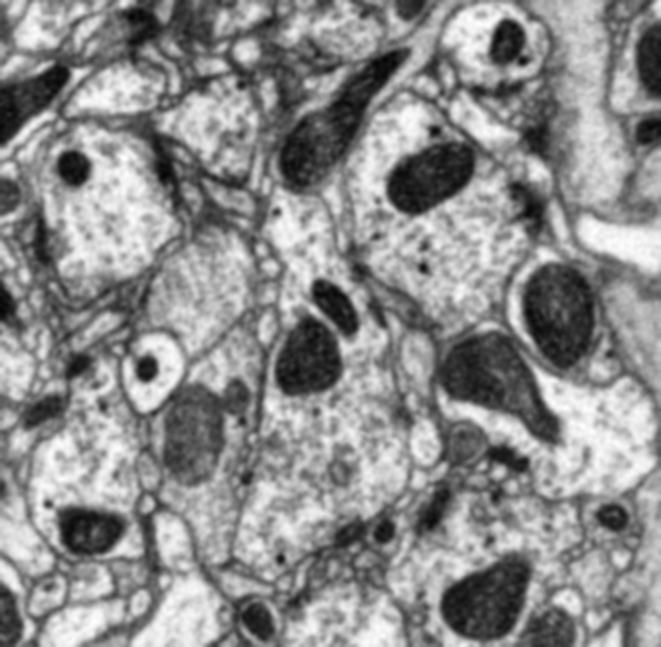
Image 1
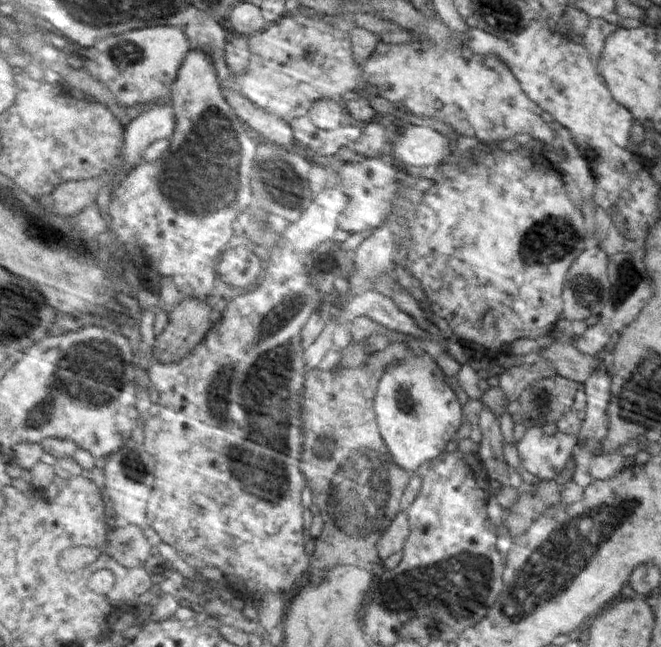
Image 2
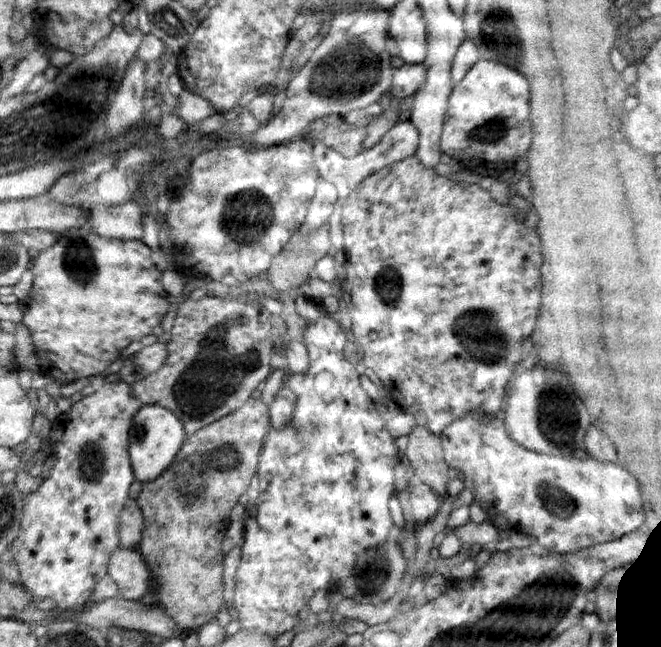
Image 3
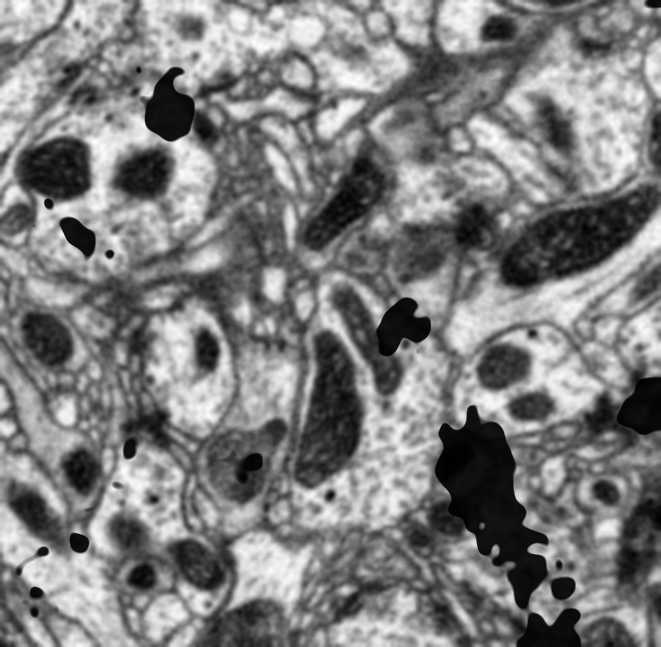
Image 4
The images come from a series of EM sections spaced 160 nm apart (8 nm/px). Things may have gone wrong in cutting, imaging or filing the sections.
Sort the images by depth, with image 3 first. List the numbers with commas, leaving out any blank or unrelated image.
3, 1, 2, 4

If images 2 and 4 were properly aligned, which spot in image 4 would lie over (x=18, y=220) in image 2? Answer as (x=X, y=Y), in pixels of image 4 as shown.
(x=629, y=224)

